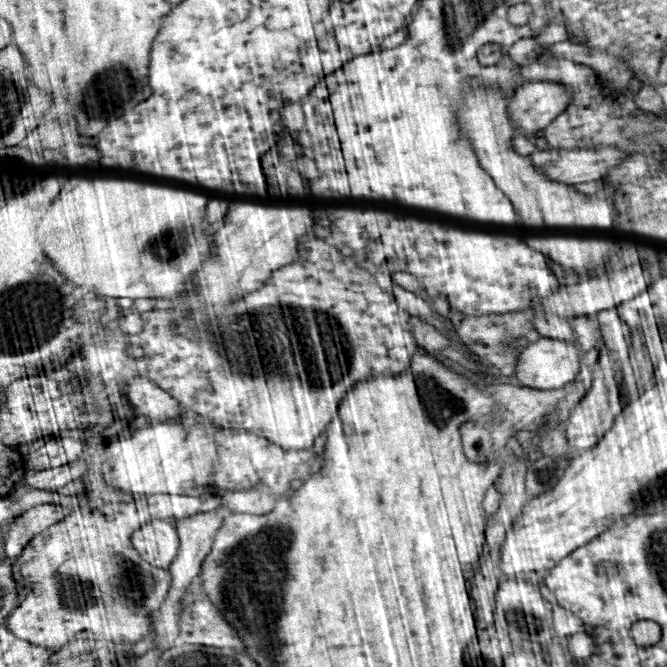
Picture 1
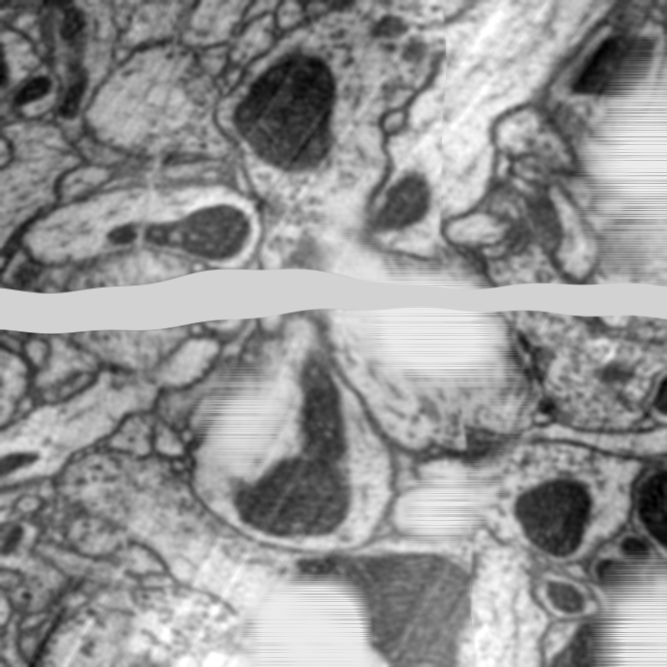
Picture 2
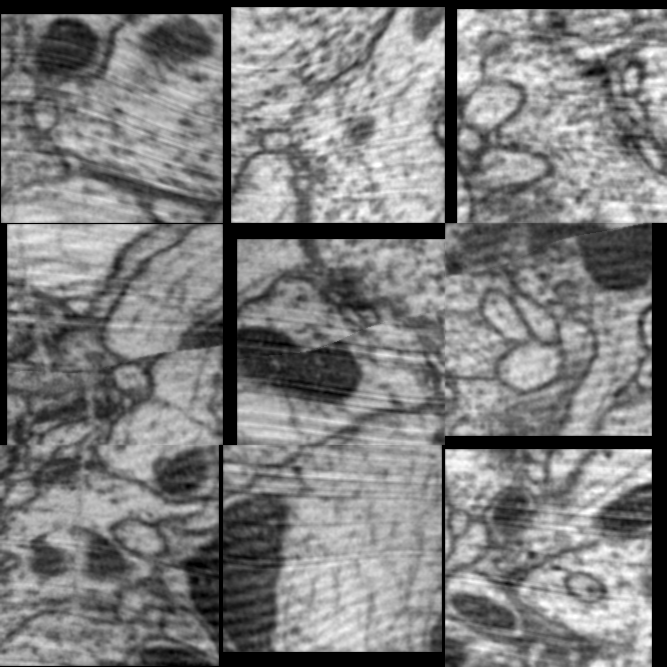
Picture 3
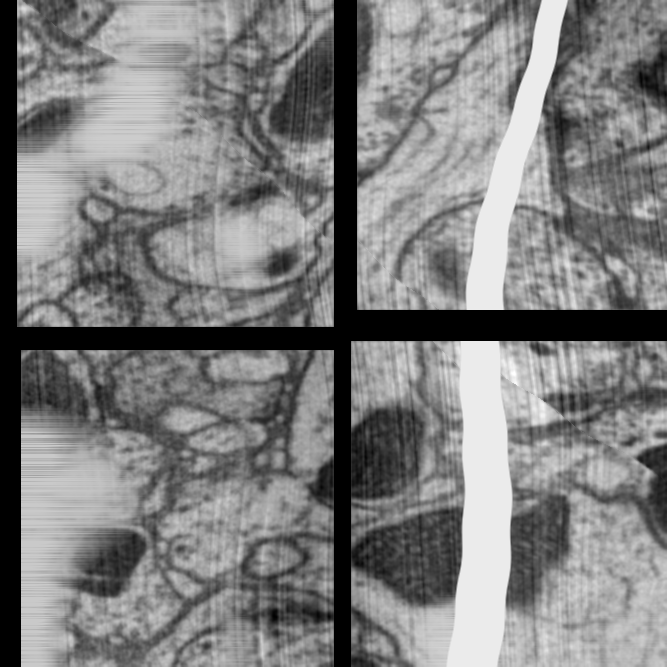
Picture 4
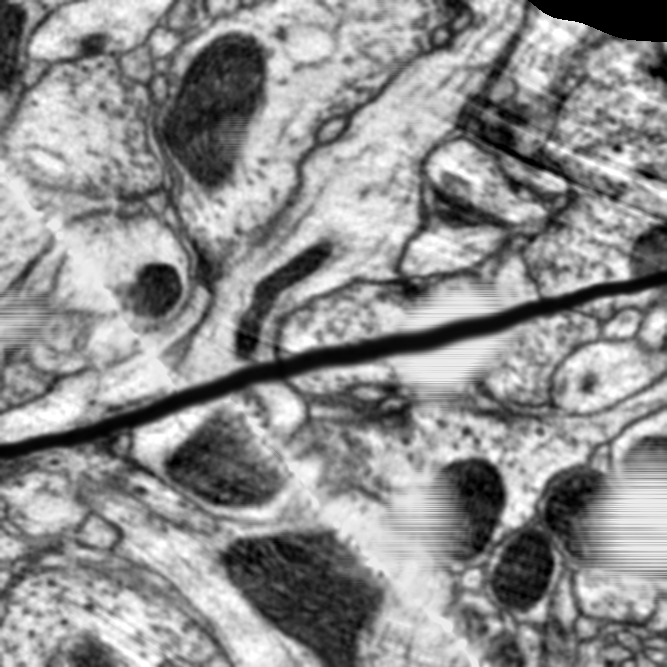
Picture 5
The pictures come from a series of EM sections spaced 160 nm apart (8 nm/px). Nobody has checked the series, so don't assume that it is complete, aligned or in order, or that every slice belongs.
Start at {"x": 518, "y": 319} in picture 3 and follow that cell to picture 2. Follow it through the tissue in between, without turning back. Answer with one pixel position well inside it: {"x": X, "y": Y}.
{"x": 578, "y": 255}

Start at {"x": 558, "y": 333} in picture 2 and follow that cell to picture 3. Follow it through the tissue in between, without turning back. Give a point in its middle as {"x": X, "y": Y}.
{"x": 468, "y": 347}

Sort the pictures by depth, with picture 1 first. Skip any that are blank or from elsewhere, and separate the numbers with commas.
1, 3, 4, 5, 2

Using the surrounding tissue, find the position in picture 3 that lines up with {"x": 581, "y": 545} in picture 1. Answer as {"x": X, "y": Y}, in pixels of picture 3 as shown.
{"x": 548, "y": 555}

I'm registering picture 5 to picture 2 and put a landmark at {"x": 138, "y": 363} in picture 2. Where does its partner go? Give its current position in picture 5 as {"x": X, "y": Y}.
{"x": 103, "y": 373}

